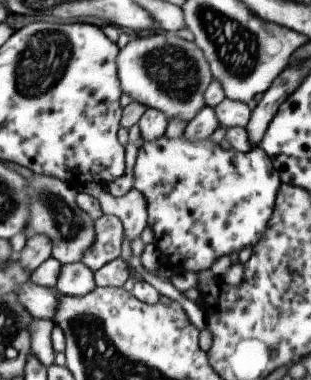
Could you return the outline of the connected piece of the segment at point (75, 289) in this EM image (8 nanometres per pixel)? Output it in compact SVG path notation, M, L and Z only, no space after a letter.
M81 262L61 266L55 289L61 295L79 297L96 288L94 273Z

